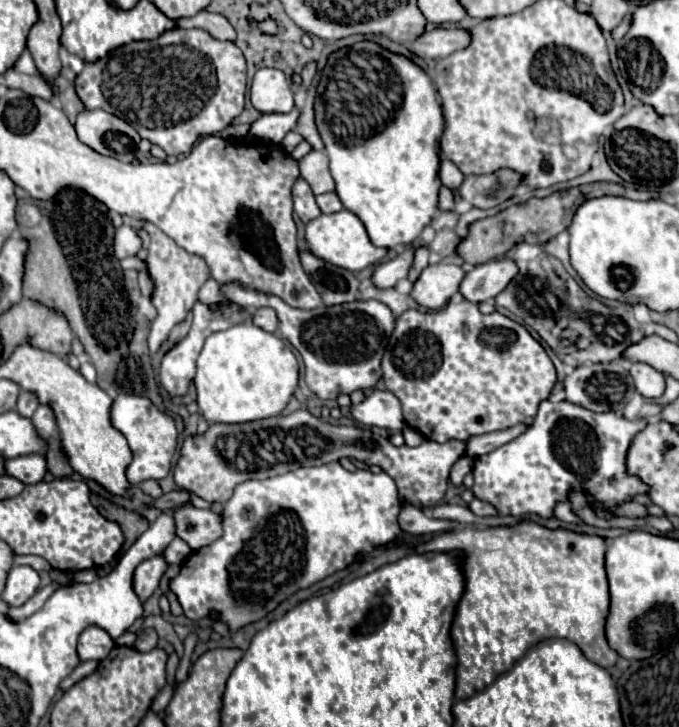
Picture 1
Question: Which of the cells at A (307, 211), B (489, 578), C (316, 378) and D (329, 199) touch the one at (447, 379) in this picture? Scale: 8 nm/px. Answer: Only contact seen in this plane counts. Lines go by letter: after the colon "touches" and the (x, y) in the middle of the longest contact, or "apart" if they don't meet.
A: apart
B: apart
C: touches (385, 350)
D: apart

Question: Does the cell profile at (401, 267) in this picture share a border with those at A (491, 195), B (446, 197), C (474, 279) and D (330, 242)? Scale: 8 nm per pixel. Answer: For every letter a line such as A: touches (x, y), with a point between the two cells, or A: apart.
A: apart
B: apart
C: apart
D: touches (378, 262)

